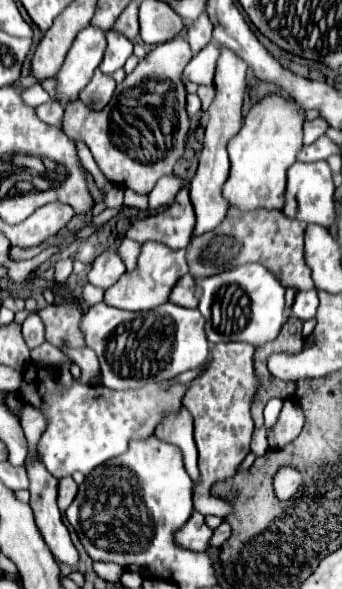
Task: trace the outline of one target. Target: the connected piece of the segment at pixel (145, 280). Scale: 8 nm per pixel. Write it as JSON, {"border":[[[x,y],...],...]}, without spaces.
{"border":[[[148,241],[142,245],[140,257],[138,257],[138,267],[132,273],[126,273],[120,277],[110,289],[104,293],[104,303],[110,307],[126,309],[126,311],[144,311],[144,309],[154,309],[162,303],[168,301],[168,293],[174,287],[174,283],[188,273],[188,263],[186,263],[186,249],[172,251],[166,245],[160,245],[156,241]]]}

